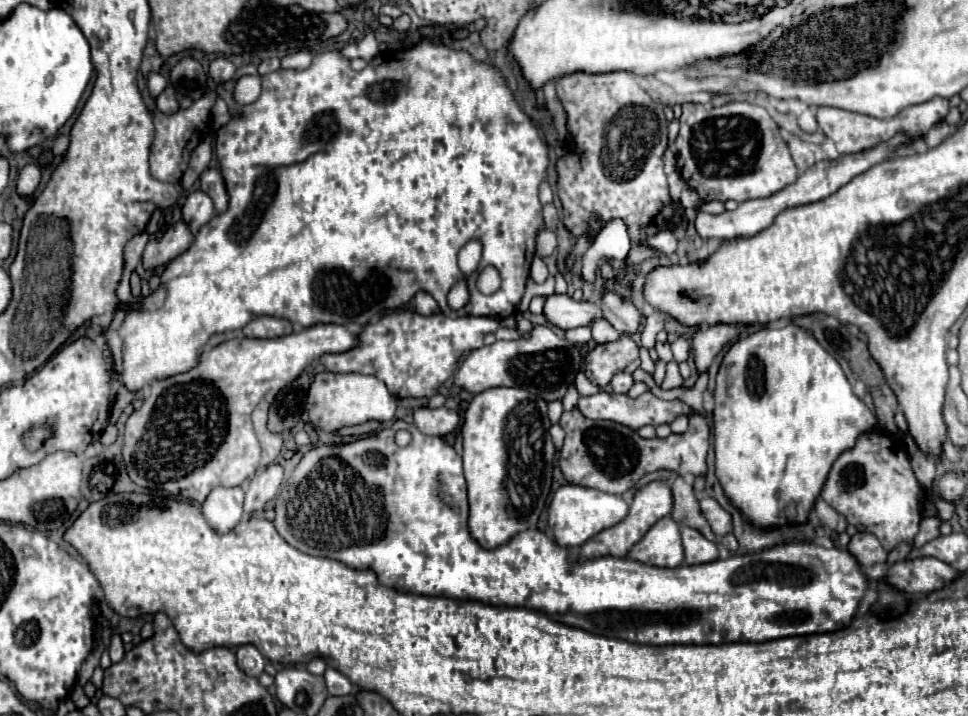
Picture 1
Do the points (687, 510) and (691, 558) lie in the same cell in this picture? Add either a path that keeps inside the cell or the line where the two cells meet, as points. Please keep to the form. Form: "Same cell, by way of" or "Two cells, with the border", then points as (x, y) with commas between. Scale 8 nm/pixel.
Two cells, with the border (681, 525), (686, 525), (690, 528), (695, 528), (696, 530), (699, 530), (708, 540), (718, 542)

